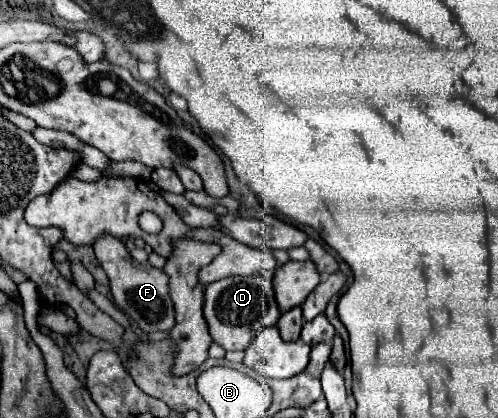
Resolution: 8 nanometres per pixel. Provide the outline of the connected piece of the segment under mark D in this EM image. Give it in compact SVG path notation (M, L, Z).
M262 274L260 276L232 276L224 280L216 280L214 284L208 284L204 290L204 318L210 328L210 336L216 344L220 344L224 350L246 350L256 336L266 326L274 326L280 318L280 310L274 298L272 290L272 280L266 280Z

